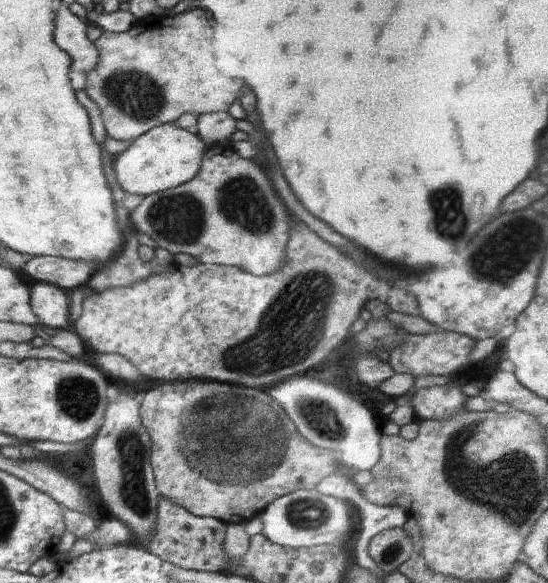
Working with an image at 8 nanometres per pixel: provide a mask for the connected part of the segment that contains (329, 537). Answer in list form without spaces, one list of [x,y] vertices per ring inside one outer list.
[[[315,488],[295,490],[277,498],[259,514],[262,518],[261,533],[270,542],[290,548],[308,548],[316,545],[332,545],[333,543],[343,546],[344,542],[349,539],[348,532],[350,532],[351,527],[350,512],[351,507],[349,503],[341,498],[320,494]]]

